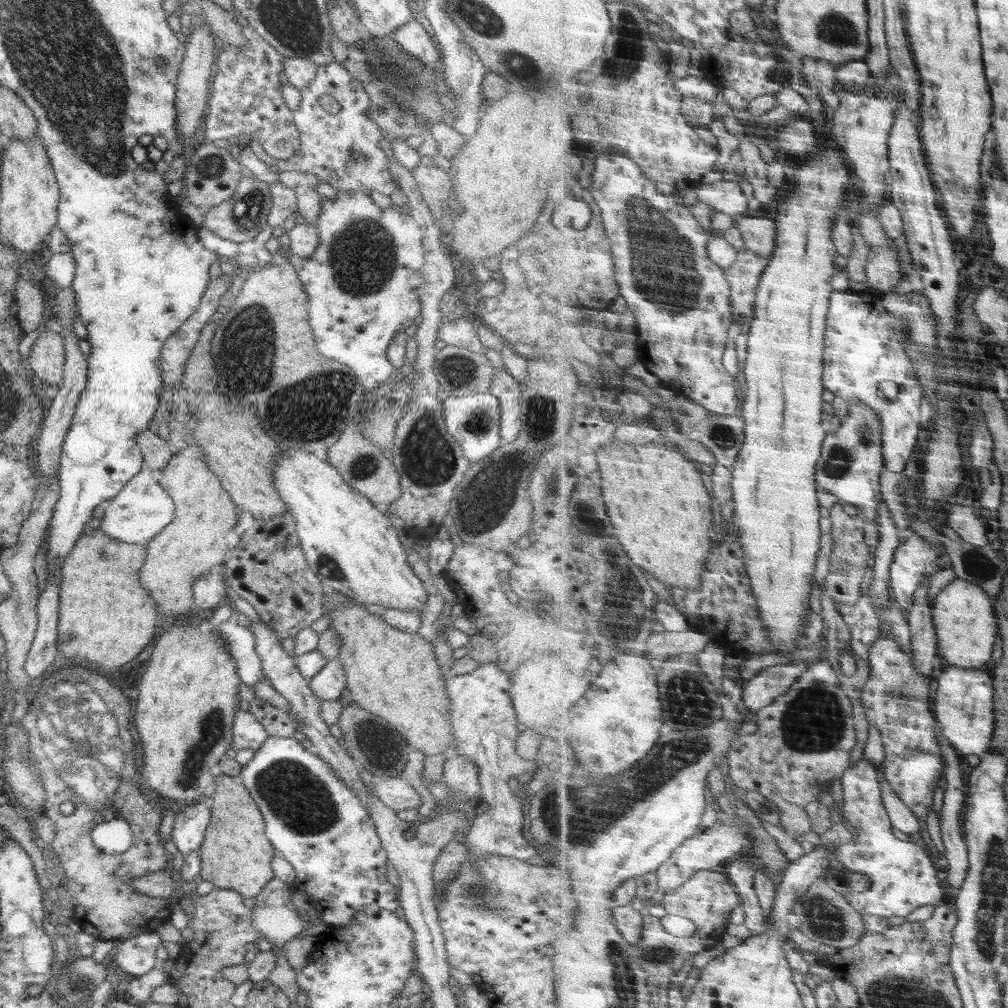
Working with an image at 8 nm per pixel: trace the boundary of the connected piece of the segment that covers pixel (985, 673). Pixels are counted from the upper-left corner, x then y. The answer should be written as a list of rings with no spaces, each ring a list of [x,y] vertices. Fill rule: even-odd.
[[[950,665],[935,677],[933,709],[944,736],[965,756],[981,755],[991,749],[997,727],[994,673],[984,668]]]

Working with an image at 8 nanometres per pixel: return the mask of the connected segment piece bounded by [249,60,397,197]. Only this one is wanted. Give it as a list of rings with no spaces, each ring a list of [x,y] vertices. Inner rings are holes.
[[[336,60],[325,65],[319,65],[315,78],[307,88],[300,89],[301,100],[298,109],[293,111],[293,123],[301,135],[301,150],[289,159],[277,159],[264,152],[260,139],[253,138],[252,145],[249,149],[255,155],[270,166],[277,166],[280,171],[311,172],[315,174],[322,183],[328,183],[339,191],[356,191],[363,192],[369,196],[369,190],[375,190],[380,194],[389,196],[396,190],[397,184],[390,174],[387,163],[389,151],[385,146],[385,138],[382,136],[381,128],[370,117],[370,98],[366,91],[363,90],[361,83],[355,80]],[[324,96],[330,96],[342,107],[340,112],[330,114],[320,106],[320,99]],[[350,152],[358,152],[364,158],[362,161],[352,161]]]

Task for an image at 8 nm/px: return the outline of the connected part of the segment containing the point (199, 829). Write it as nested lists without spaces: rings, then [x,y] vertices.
[[[203,803],[188,805],[175,816],[172,841],[178,848],[178,859],[186,858],[193,850],[199,850],[210,824],[211,810]]]

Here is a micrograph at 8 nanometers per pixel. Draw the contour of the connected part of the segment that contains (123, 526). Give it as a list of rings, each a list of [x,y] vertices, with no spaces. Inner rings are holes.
[[[143,467],[135,474],[124,488],[111,500],[101,518],[100,530],[104,530],[110,538],[128,544],[146,545],[149,540],[172,522],[175,503],[169,494],[159,485],[157,473]]]

